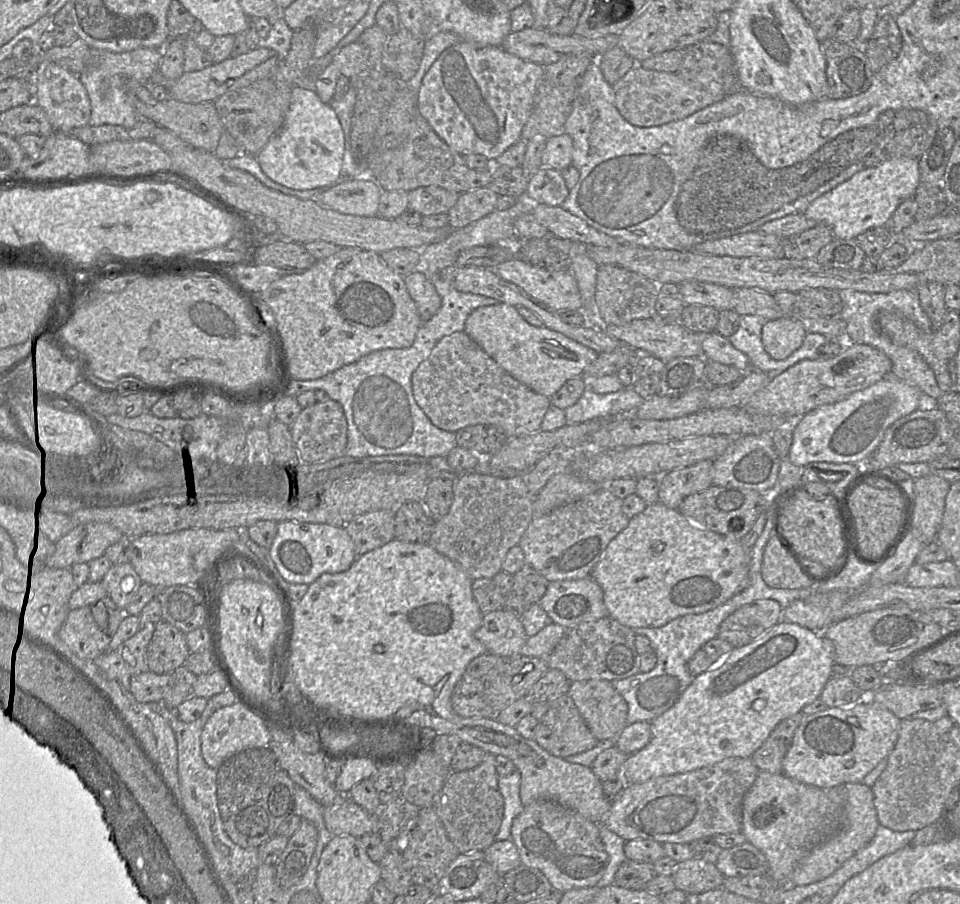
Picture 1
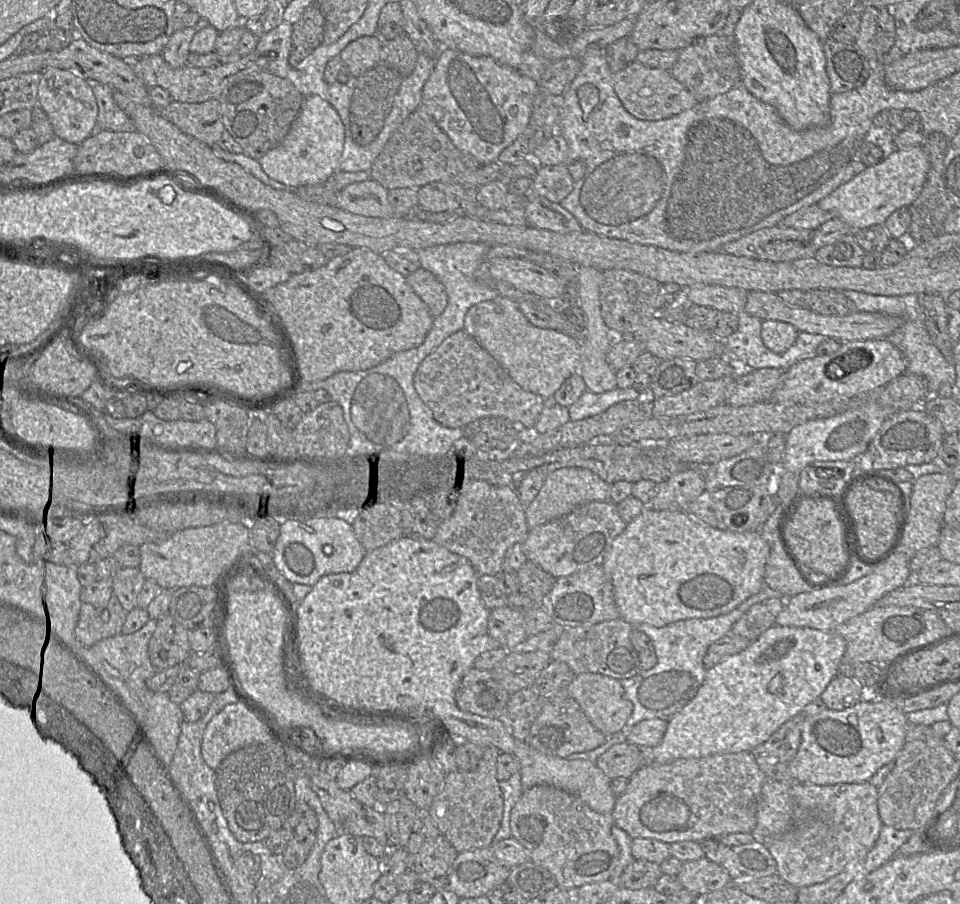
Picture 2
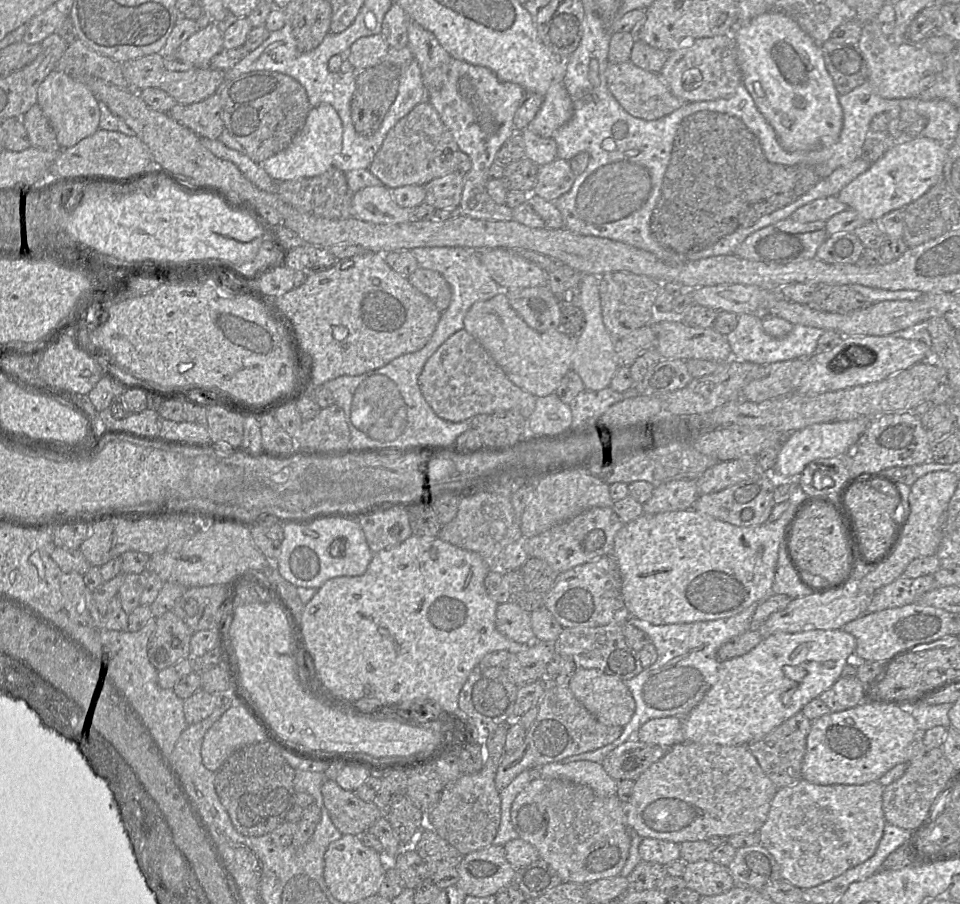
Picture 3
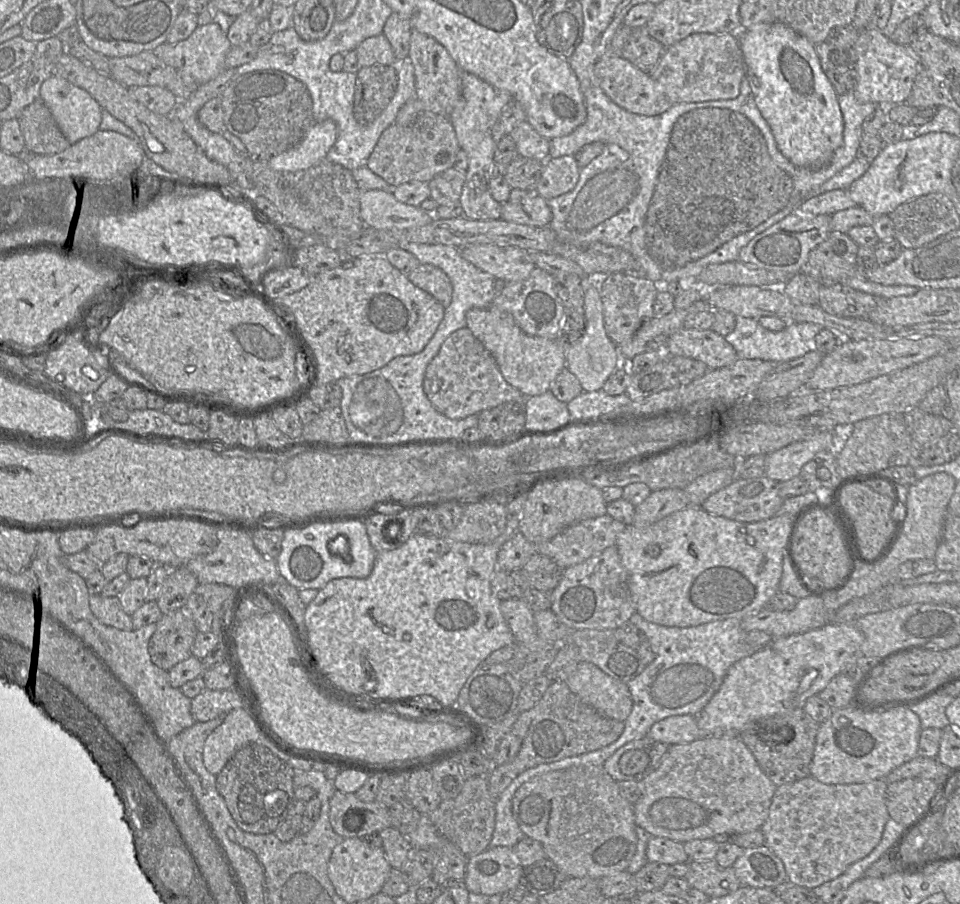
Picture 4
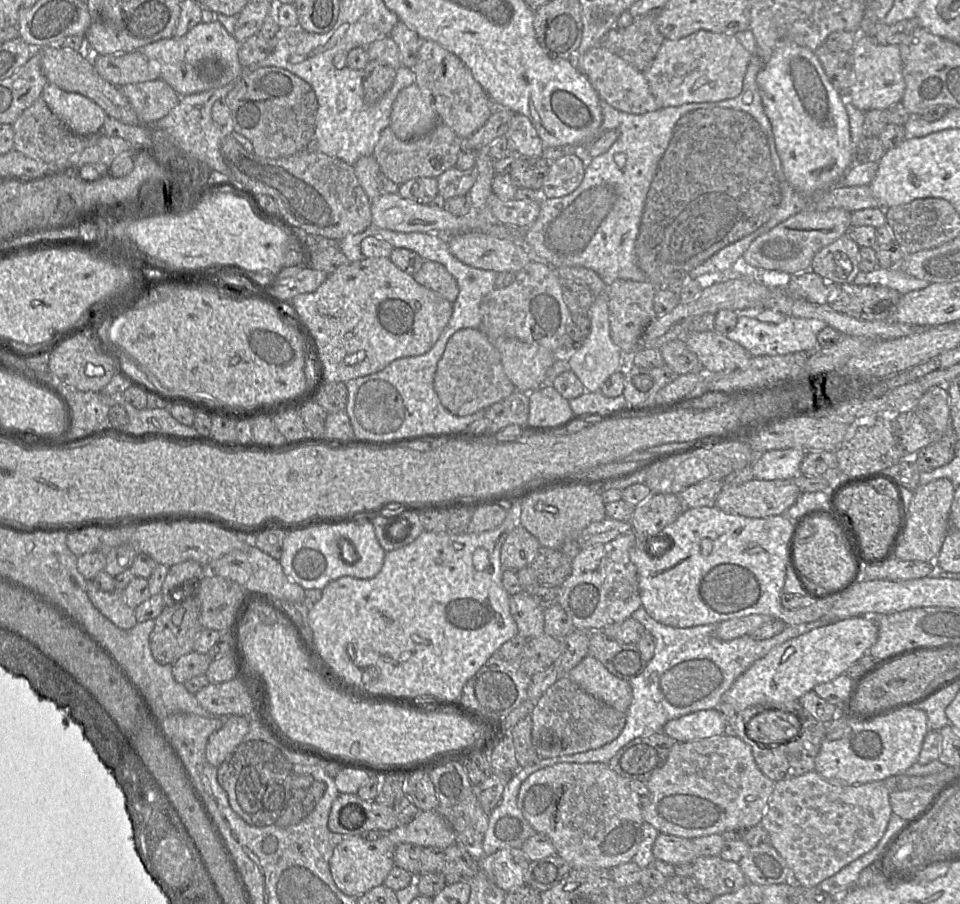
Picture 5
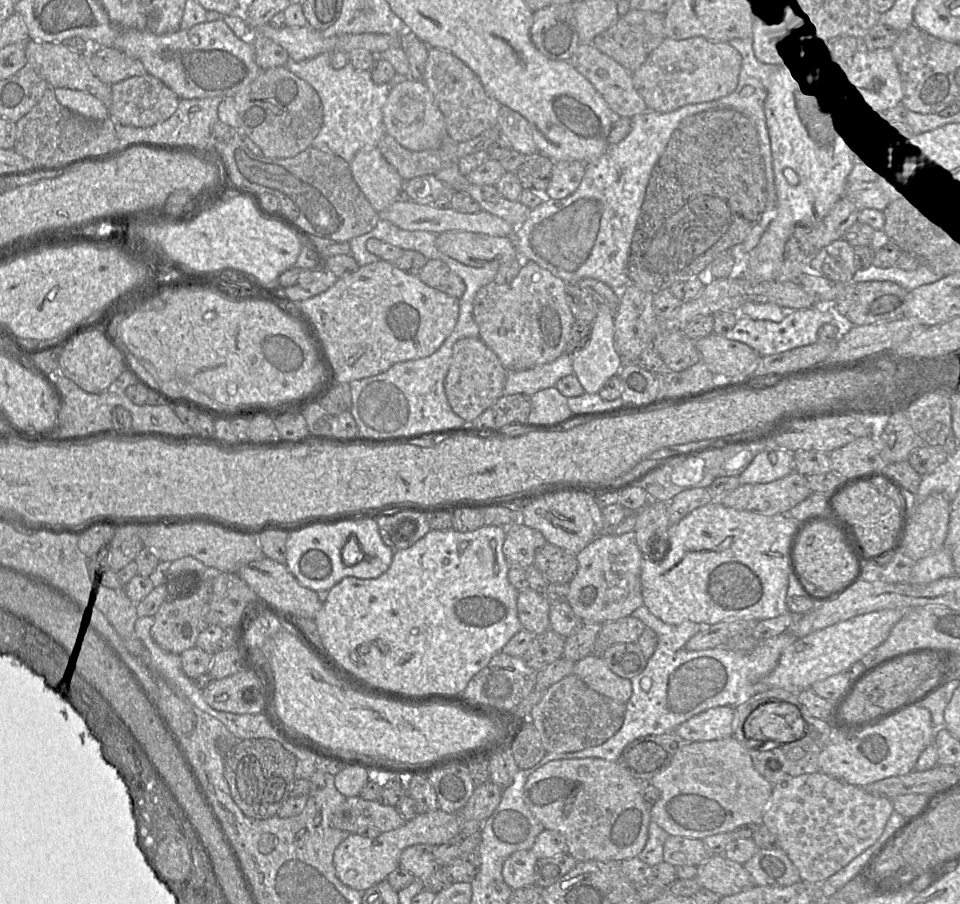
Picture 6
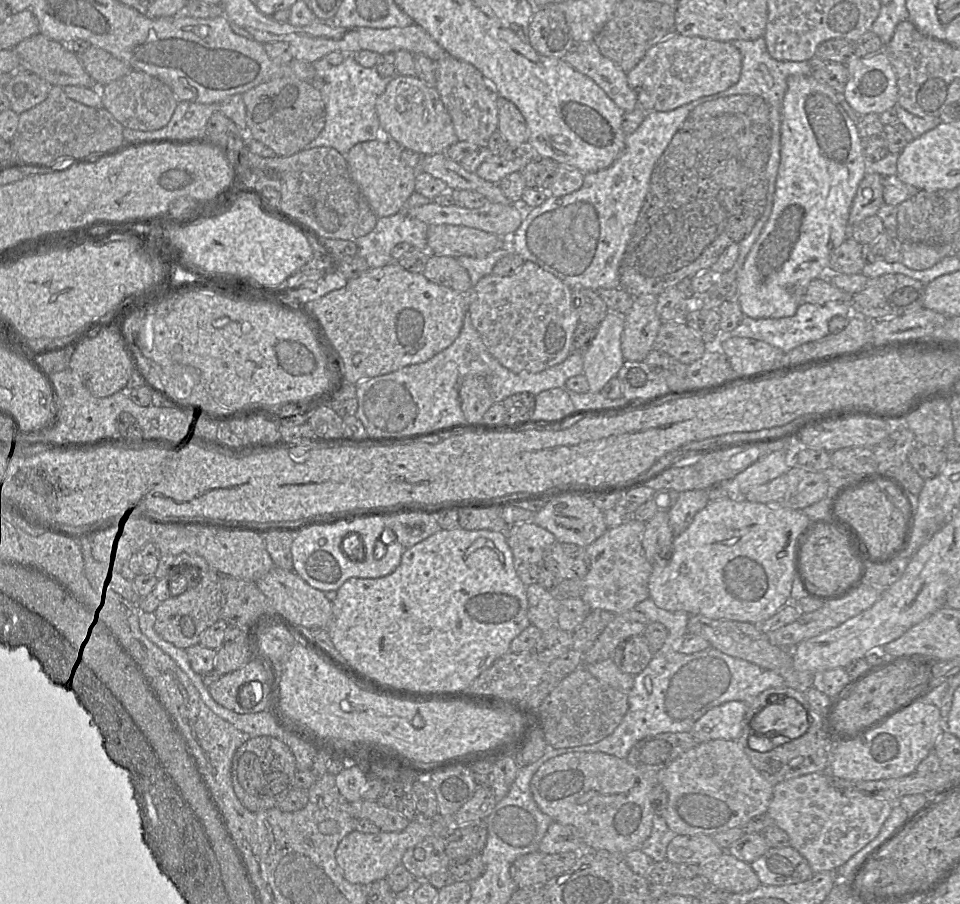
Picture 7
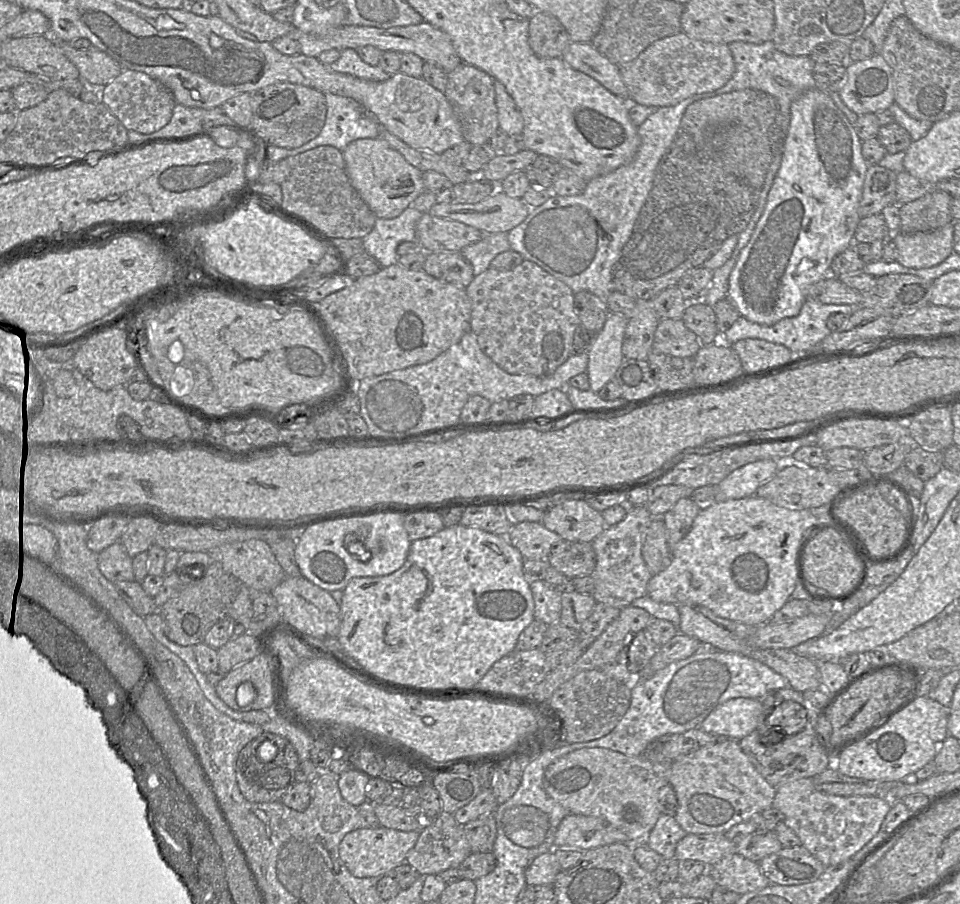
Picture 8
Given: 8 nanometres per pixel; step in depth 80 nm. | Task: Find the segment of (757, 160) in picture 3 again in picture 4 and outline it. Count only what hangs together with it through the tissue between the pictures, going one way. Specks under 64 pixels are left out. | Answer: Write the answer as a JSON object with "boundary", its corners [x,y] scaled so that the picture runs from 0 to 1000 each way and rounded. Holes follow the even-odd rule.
{"boundary":[[[723,121],[706,131],[699,147],[673,236],[674,278],[692,298],[709,296],[811,235],[822,226],[826,210],[824,195],[807,181],[794,147],[777,128],[759,121]]]}

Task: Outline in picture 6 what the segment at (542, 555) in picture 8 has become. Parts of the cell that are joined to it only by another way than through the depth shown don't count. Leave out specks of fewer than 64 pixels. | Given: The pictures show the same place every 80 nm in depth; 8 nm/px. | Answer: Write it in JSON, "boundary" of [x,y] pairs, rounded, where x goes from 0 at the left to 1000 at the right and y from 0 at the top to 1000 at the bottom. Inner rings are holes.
{"boundary":[[[540,575],[528,582],[523,610],[531,626],[550,627],[554,625],[558,608],[568,601],[563,587]]]}

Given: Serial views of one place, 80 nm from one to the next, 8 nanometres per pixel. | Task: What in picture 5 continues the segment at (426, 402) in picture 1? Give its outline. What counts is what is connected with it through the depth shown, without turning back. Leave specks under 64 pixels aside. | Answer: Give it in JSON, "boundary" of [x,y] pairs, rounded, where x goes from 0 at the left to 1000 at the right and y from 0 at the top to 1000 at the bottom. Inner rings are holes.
{"boundary":[[[500,364],[475,366],[466,377],[451,423],[460,449],[474,460],[491,459],[529,439],[536,433],[526,415],[519,387]]]}

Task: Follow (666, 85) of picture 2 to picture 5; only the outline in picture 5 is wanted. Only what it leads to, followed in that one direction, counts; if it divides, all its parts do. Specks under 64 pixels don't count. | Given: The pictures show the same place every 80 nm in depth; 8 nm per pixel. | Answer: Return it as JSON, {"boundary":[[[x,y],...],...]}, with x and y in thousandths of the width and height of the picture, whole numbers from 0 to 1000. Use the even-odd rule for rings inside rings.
{"boundary":[[[619,52],[596,64],[599,73],[611,85],[625,111],[648,124],[672,126],[688,119],[679,105],[671,82],[630,53]]]}

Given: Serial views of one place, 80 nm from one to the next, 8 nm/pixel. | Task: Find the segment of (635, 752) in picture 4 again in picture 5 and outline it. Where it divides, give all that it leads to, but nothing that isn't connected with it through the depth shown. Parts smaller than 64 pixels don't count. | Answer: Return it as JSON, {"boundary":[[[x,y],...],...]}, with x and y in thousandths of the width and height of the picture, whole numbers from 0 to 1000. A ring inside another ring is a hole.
{"boundary":[[[691,810],[663,816],[648,826],[633,847],[648,860],[673,864],[693,845],[704,822],[708,821]]]}

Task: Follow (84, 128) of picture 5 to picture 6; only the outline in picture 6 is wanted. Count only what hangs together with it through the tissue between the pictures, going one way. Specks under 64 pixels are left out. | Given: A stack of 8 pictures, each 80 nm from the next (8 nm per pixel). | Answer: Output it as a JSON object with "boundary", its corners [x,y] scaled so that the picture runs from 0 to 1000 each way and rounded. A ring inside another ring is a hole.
{"boundary":[[[57,97],[56,104],[65,117],[91,132],[109,133],[114,129],[113,117],[91,102]]]}

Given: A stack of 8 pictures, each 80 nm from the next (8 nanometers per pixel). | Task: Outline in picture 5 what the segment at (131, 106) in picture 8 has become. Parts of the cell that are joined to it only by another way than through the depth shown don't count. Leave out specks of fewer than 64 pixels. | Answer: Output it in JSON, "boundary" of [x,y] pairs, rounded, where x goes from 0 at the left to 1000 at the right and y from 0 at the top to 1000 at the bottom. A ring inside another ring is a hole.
{"boundary":[[[167,86],[132,93],[126,100],[149,138],[160,138],[172,129],[186,114],[189,107]]]}

